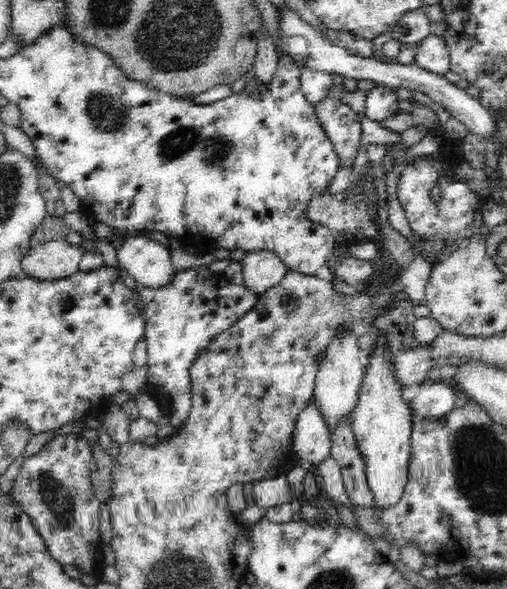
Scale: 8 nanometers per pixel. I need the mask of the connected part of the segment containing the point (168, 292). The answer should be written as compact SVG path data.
M208 266L177 271L171 278L171 282L163 287L141 287L137 284L133 288L133 293L134 290L141 299L141 305L144 307L143 318L146 322L143 337L145 337L148 356L145 364L148 372L147 391L162 407L164 414L169 416L172 426L179 429L179 426L183 426L187 420L187 414L190 413L193 402L194 392L191 387L190 372L197 356L201 356L201 352L209 348L210 342L215 337L225 333L235 322L239 322L247 313L255 310L260 296L249 291L243 283L235 285L229 282L223 273L214 273L209 270Z

